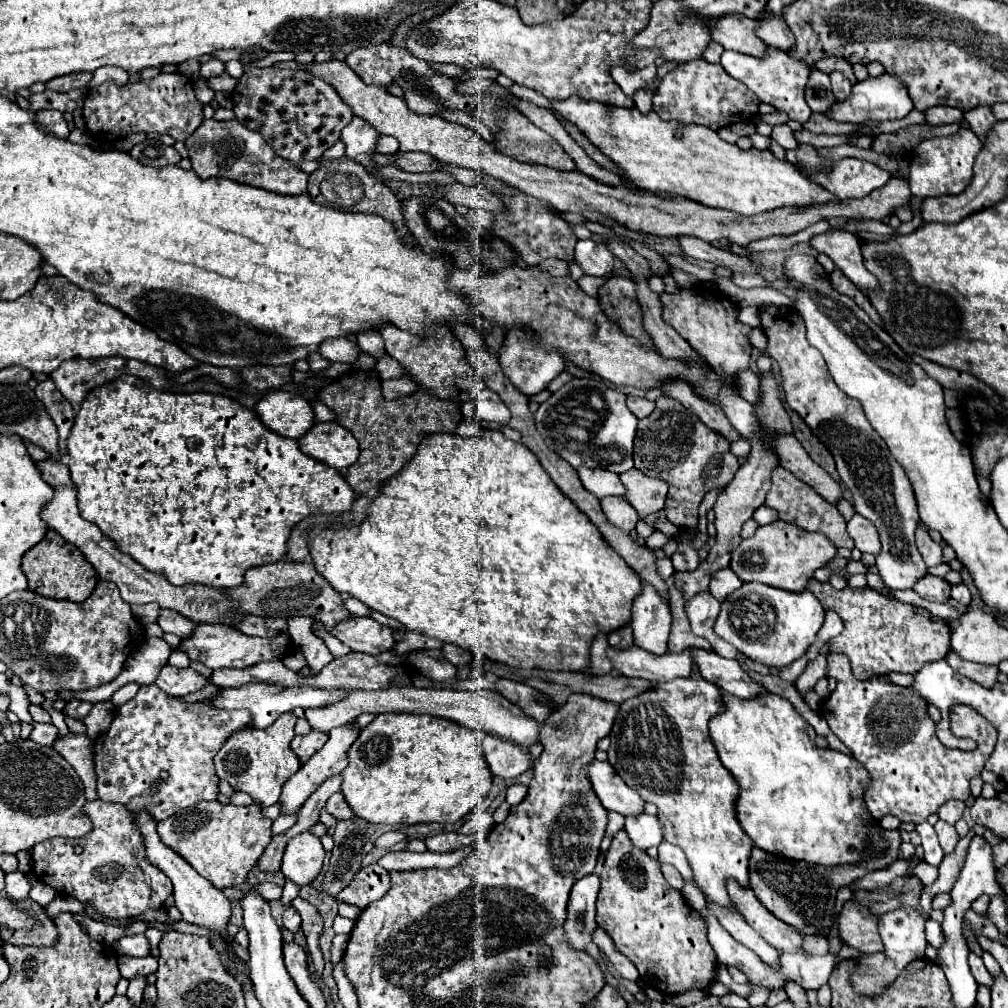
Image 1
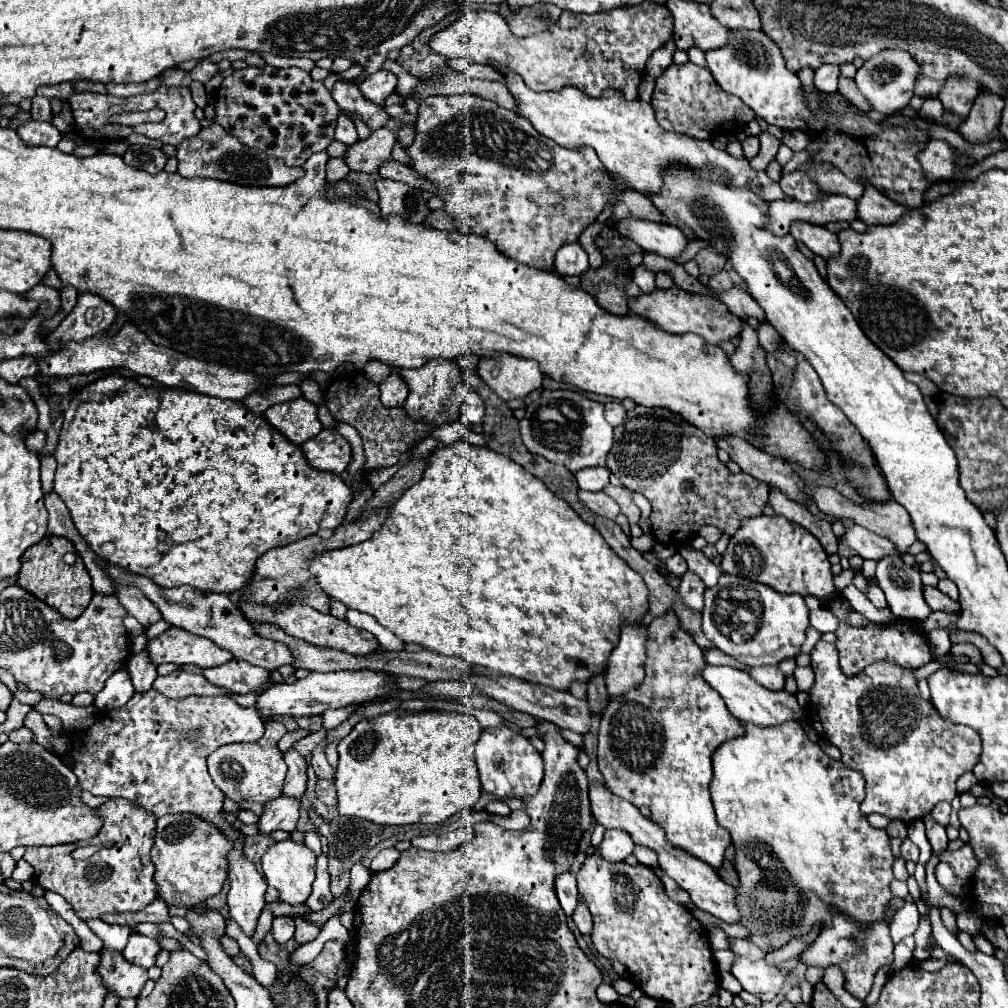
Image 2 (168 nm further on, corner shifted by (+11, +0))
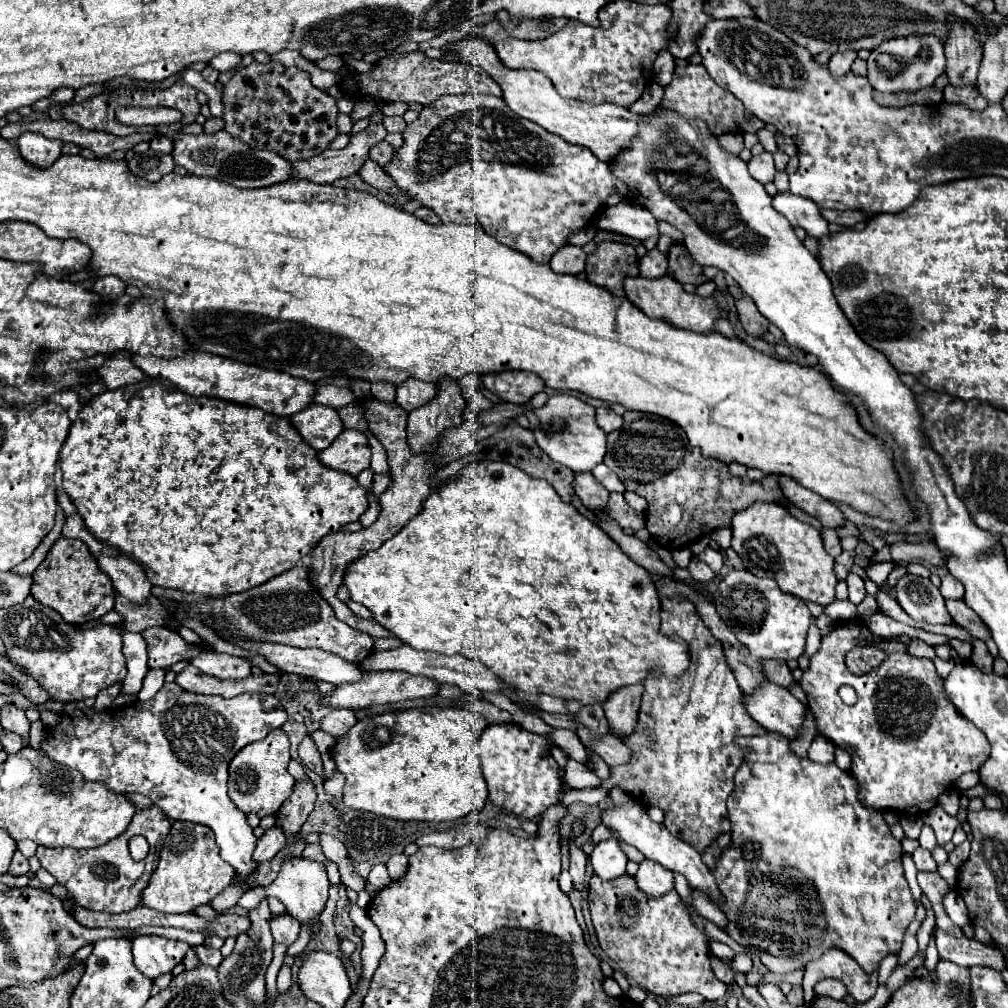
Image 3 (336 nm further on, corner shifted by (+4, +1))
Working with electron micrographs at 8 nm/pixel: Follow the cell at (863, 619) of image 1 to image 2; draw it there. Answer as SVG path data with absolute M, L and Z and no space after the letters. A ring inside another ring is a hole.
M835 597L831 601L825 601L825 607L837 615L837 619L841 621L839 629L835 631L837 635L837 649L839 649L839 665L841 671L845 675L857 675L861 669L865 669L871 663L877 661L891 661L903 669L917 669L927 665L929 661L933 661L933 653L927 641L927 635L923 635L923 631L915 629L915 623L911 621L903 621L903 619L895 619L891 625L879 625L879 623L869 623L865 627L853 627L847 625L847 617L853 611L851 603L845 597Z

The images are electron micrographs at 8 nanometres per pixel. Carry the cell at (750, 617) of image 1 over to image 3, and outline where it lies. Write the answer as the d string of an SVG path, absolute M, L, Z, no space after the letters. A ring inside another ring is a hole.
M732 570L712 594L722 622L750 648L754 656L774 660L796 660L806 646L812 614L804 600L784 594L774 580L756 578L748 570Z

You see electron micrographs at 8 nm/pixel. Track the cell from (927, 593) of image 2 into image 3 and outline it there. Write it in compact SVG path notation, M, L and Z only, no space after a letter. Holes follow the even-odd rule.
M946 600L946 608L954 618L954 624L962 626L970 636L986 642L990 638L990 630L984 626L984 622L980 620L980 616L966 606L962 600Z

